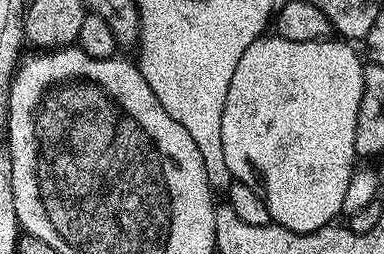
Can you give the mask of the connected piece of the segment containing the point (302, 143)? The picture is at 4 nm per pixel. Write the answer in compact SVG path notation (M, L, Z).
M273 33L247 45L247 53L243 53L243 57L239 57L239 65L235 65L235 74L231 77L231 89L227 89L227 105L223 109L223 129L221 130L223 157L227 161L227 169L236 182L259 188L261 196L265 198L270 220L278 227L286 227L305 235L308 231L318 231L320 227L330 226L336 220L333 218L336 215L340 216L343 212L343 197L347 193L347 181L351 181L355 170L355 160L358 158L355 153L355 129L365 84L363 62L361 63L360 57L348 46L352 47L348 42L337 37L315 41L287 41Z

